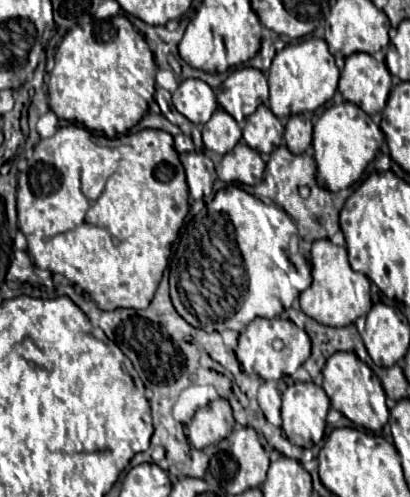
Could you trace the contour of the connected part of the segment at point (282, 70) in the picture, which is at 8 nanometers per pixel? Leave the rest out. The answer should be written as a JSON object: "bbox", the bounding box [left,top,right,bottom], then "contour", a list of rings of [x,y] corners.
{"bbox":[268,39,339,119],"contour":[[[307,39],[287,45],[273,57],[268,74],[271,91],[268,99],[269,108],[281,119],[305,111],[315,111],[335,95],[339,81],[339,69],[323,39]]]}

